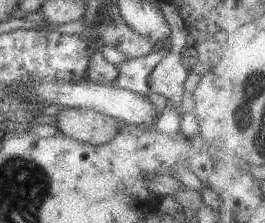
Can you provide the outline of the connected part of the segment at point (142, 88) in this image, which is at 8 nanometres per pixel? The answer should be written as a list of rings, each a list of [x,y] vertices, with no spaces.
[[[168,41],[167,44],[155,48],[151,54],[145,57],[131,58],[115,65],[119,71],[119,76],[114,80],[113,84],[116,87],[125,90],[129,89],[150,98],[147,79],[155,66],[165,58],[170,46],[171,42]]]

